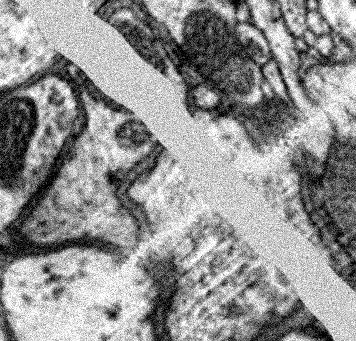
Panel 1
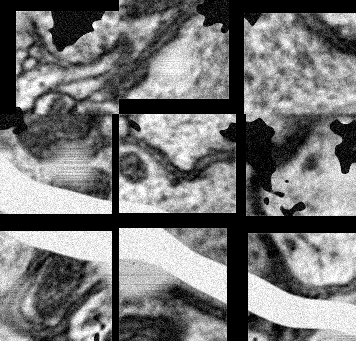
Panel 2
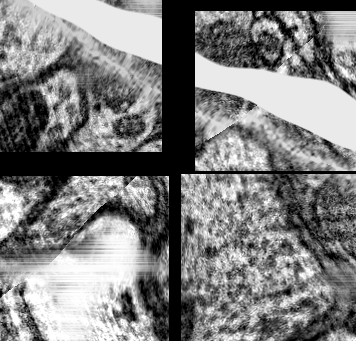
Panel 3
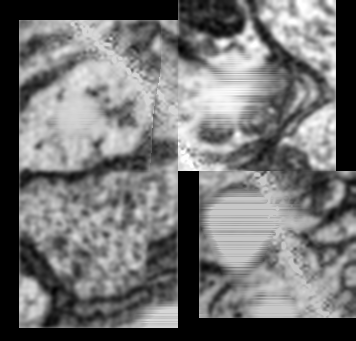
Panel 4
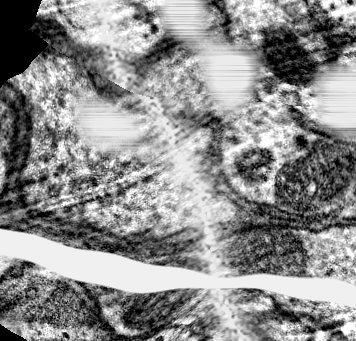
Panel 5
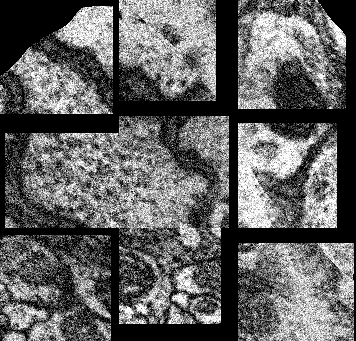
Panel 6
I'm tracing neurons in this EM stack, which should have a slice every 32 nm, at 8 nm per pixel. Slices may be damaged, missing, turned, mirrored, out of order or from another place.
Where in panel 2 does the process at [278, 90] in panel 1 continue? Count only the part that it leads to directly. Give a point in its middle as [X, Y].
[78, 89]

